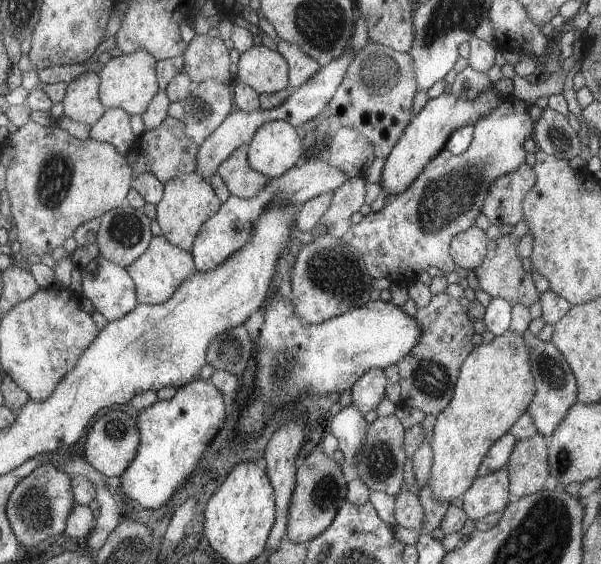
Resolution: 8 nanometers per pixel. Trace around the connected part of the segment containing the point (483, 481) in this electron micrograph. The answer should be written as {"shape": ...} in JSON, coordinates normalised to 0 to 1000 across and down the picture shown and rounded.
{"shape":[[[835,830],[795,846],[772,874],[769,892],[777,917],[790,926],[817,910],[837,908],[845,895],[845,835]]]}

